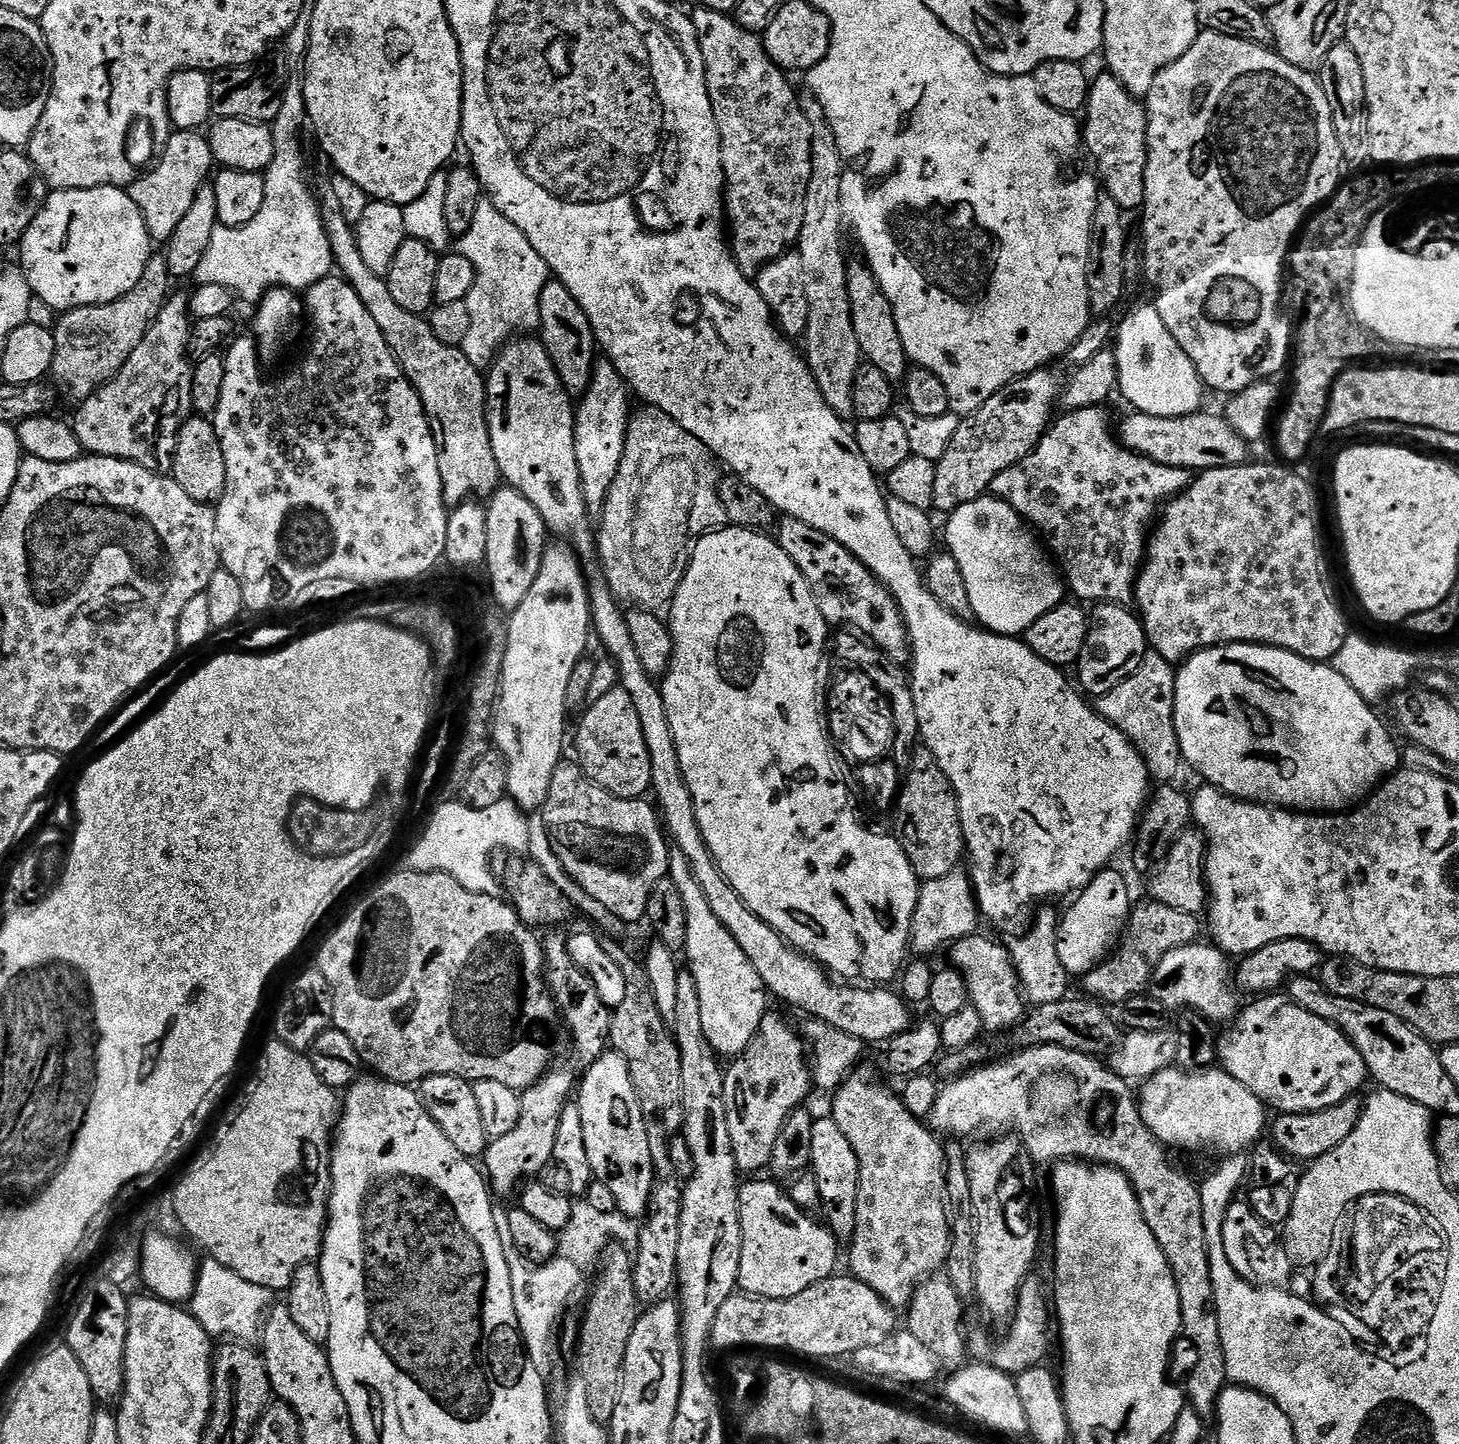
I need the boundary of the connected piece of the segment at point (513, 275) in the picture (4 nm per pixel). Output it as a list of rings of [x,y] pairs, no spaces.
[[[491,200],[478,202],[478,214],[474,214],[476,236],[476,288],[470,290],[466,301],[470,310],[470,331],[462,345],[466,358],[481,370],[492,367],[505,344],[521,334],[532,334],[540,327],[540,295],[547,286],[550,273],[546,262],[530,246],[526,234],[503,216]]]

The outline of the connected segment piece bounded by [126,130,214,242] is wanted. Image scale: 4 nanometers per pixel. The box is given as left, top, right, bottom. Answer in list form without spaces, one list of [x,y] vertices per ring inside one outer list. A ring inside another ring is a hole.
[[[173,131],[172,136],[162,146],[161,152],[164,153],[161,154],[156,168],[150,169],[145,176],[144,173],[137,175],[133,184],[129,184],[126,189],[134,206],[138,206],[146,222],[148,236],[154,242],[167,242],[174,230],[178,230],[178,225],[190,210],[198,190],[209,183],[214,172],[214,161],[207,135],[199,131]]]

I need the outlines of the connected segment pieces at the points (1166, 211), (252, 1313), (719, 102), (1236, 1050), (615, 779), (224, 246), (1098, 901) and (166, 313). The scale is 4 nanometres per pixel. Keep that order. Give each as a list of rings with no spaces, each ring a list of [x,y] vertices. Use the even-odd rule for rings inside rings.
[[[1204,30],[1194,42],[1194,46],[1190,46],[1190,50],[1186,50],[1186,54],[1182,54],[1182,58],[1178,58],[1173,64],[1163,68],[1158,74],[1158,78],[1154,78],[1154,86],[1150,86],[1146,97],[1146,107],[1148,109],[1148,161],[1146,162],[1146,198],[1142,209],[1142,215],[1144,215],[1144,276],[1152,283],[1152,288],[1156,291],[1154,303],[1158,314],[1162,314],[1162,322],[1166,322],[1166,330],[1170,330],[1170,334],[1174,334],[1174,342],[1178,342],[1178,346],[1182,346],[1182,350],[1186,350],[1190,362],[1194,362],[1205,389],[1212,391],[1213,388],[1216,392],[1235,394],[1254,386],[1259,380],[1276,378],[1276,375],[1283,370],[1284,363],[1286,363],[1285,368],[1289,363],[1290,349],[1294,344],[1293,325],[1291,328],[1287,318],[1280,313],[1280,287],[1284,284],[1284,260],[1286,264],[1290,256],[1290,249],[1293,247],[1306,217],[1313,210],[1319,209],[1321,205],[1332,199],[1332,193],[1336,191],[1342,180],[1340,168],[1342,169],[1344,159],[1342,158],[1342,150],[1338,146],[1338,138],[1334,134],[1334,118],[1330,114],[1330,102],[1326,102],[1326,94],[1322,90],[1320,81],[1313,73],[1298,70],[1298,66],[1290,66],[1290,62],[1286,62],[1271,47]]]
[[[211,1258],[205,1259],[199,1265],[196,1277],[196,1289],[190,1301],[190,1311],[195,1318],[207,1330],[209,1336],[213,1338],[231,1338],[236,1342],[256,1342],[260,1339],[261,1331],[264,1327],[264,1318],[273,1303],[274,1294],[262,1286],[254,1286],[254,1282],[246,1282],[246,1278],[238,1278],[234,1270],[226,1270],[222,1262]]]
[[[693,7],[690,15],[696,41],[702,50],[706,90],[710,94],[714,122],[718,122],[724,171],[724,210],[732,257],[738,262],[742,274],[754,278],[770,262],[795,249],[802,234],[806,186],[810,186],[812,173],[812,127],[802,110],[798,92],[788,81],[791,79],[766,55],[764,41],[757,33],[742,30],[727,12]]]
[[[1264,994],[1259,998],[1253,999],[1256,1000],[1253,1004],[1245,1003],[1243,1007],[1241,1007],[1239,1016],[1236,1017],[1235,1020],[1231,1021],[1227,1025],[1226,1031],[1228,1033],[1221,1035],[1219,1037],[1218,1043],[1216,1045],[1216,1054],[1218,1057],[1219,1067],[1223,1068],[1225,1072],[1229,1072],[1232,1077],[1238,1082],[1242,1082],[1242,1086],[1246,1086],[1246,1090],[1250,1090],[1250,1094],[1254,1094],[1265,1106],[1267,1106],[1273,1113],[1276,1114],[1306,1114],[1307,1112],[1321,1112],[1322,1110],[1326,1110],[1330,1106],[1338,1106],[1338,1102],[1342,1102],[1343,1100],[1347,1100],[1349,1098],[1355,1097],[1357,1095],[1356,1091],[1359,1090],[1360,1087],[1363,1086],[1364,1083],[1369,1083],[1370,1077],[1368,1075],[1368,1067],[1366,1066],[1366,1062],[1362,1062],[1362,1054],[1358,1054],[1358,1050],[1354,1046],[1354,1042],[1350,1042],[1350,1038],[1346,1038],[1346,1034],[1340,1028],[1336,1028],[1330,1022],[1326,1022],[1322,1018],[1318,1018],[1314,1014],[1310,1014],[1310,1010],[1302,1010],[1302,1006],[1298,1006],[1295,1002],[1292,1001],[1287,995],[1284,994]]]
[[[617,687],[610,690],[610,694],[605,694],[599,702],[587,705],[583,709],[584,717],[580,720],[580,725],[576,728],[576,756],[582,771],[602,790],[614,794],[618,798],[627,800],[638,800],[649,795],[652,787],[650,778],[650,754],[646,750],[646,738],[642,738],[642,721],[638,719],[638,710],[634,707],[634,701],[630,699],[630,694],[626,690]]]
[[[306,10],[282,40],[282,56],[288,66],[289,78],[278,118],[270,126],[274,138],[274,158],[263,173],[266,191],[262,208],[258,210],[257,217],[244,227],[228,228],[218,224],[214,228],[209,249],[194,277],[197,285],[226,286],[251,306],[259,305],[271,288],[306,292],[323,277],[331,275],[335,267],[333,251],[321,222],[319,203],[308,188],[306,162],[300,140],[302,128],[308,122],[304,79],[300,75],[304,71],[304,59],[308,53],[308,31],[311,25],[312,13]]]
[[[1107,868],[1099,872],[1087,887],[1081,889],[1073,902],[1057,925],[1056,937],[1058,958],[1061,959],[1062,966],[1065,966],[1071,977],[1080,978],[1092,972],[1112,954],[1127,928],[1134,899],[1130,896],[1125,878],[1114,868]]]
[[[169,295],[167,304],[156,315],[156,320],[142,338],[138,350],[126,358],[119,374],[108,384],[104,384],[93,396],[79,401],[76,420],[71,421],[72,429],[81,449],[93,456],[109,456],[119,460],[129,460],[151,472],[171,473],[174,450],[178,446],[178,434],[184,421],[192,412],[193,361],[189,359],[188,342],[190,339],[190,300],[187,295]]]

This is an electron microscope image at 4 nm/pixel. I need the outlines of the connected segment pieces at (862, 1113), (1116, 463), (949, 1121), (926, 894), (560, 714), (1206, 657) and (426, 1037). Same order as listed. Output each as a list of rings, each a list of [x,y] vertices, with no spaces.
[[[808,1018],[803,1022],[802,1036],[810,1049],[813,1085],[824,1092],[832,1092],[841,1087],[832,1100],[830,1118],[836,1123],[838,1130],[846,1134],[850,1146],[854,1146],[854,1154],[858,1154],[858,1218],[852,1239],[847,1245],[851,1275],[877,1292],[889,1308],[907,1309],[916,1287],[928,1277],[937,1275],[948,1263],[952,1235],[948,1229],[944,1202],[948,1169],[944,1161],[945,1145],[936,1141],[935,1134],[924,1125],[927,1123],[922,1122],[921,1117],[910,1114],[903,1099],[897,1093],[895,1096],[886,1085],[875,1084],[864,1072],[856,1072],[848,1080],[848,1075],[864,1056],[864,1041],[850,1038],[850,1034],[842,1034],[842,1030],[834,1030],[834,1026],[821,1020]]]
[[[1103,407],[1065,411],[1064,417],[1061,420],[1059,417],[1049,427],[1032,453],[994,478],[990,492],[1005,500],[1039,533],[1066,581],[1067,591],[1071,595],[1073,592],[1077,601],[1128,606],[1136,595],[1136,580],[1144,567],[1146,541],[1158,513],[1173,496],[1192,483],[1194,476],[1187,468],[1162,466],[1125,448],[1114,435],[1114,420],[1112,424],[1104,411]]]
[[[1049,1044],[1028,1046],[1020,1051],[1024,1052],[1016,1052],[1005,1060],[993,1059],[964,1073],[963,1076],[949,1079],[941,1087],[938,1102],[934,1102],[930,1123],[940,1132],[949,1132],[952,1138],[976,1135],[980,1135],[980,1138],[1000,1138],[1005,1134],[1015,1134],[1024,1145],[1024,1149],[1031,1154],[1033,1161],[1040,1166],[1074,1159],[1116,1168],[1122,1174],[1126,1174],[1136,1191],[1140,1209],[1146,1218],[1146,1226],[1154,1230],[1154,1238],[1158,1246],[1162,1246],[1162,1254],[1166,1254],[1168,1265],[1174,1274],[1174,1282],[1178,1286],[1183,1339],[1188,1339],[1196,1347],[1196,1365],[1188,1376],[1188,1388],[1186,1387],[1187,1403],[1200,1417],[1211,1417],[1229,1383],[1230,1373],[1222,1350],[1222,1334],[1216,1317],[1214,1282],[1210,1278],[1210,1254],[1206,1242],[1206,1222],[1202,1222],[1200,1184],[1192,1181],[1168,1157],[1169,1149],[1148,1129],[1146,1122],[1142,1122],[1137,1097],[1128,1089],[1131,1088],[1129,1081],[1114,1074],[1111,1067],[1104,1065],[1103,1068],[1100,1065],[1103,1063],[1095,1056]]]
[[[957,870],[946,874],[946,878],[934,878],[925,880],[921,883],[920,893],[918,894],[918,906],[914,910],[912,919],[912,938],[910,948],[917,957],[932,958],[935,952],[947,949],[956,941],[966,938],[967,936],[977,935],[976,928],[982,924],[980,909],[976,907],[976,894],[972,891],[972,877],[967,871]]]
[[[552,542],[544,550],[542,566],[538,570],[538,578],[534,578],[534,586],[530,586],[530,594],[522,598],[522,602],[507,617],[508,641],[506,642],[506,662],[502,662],[502,674],[499,699],[496,701],[494,719],[491,725],[491,739],[494,741],[495,751],[504,761],[506,770],[506,782],[508,783],[507,799],[517,804],[521,812],[525,814],[539,813],[544,807],[548,791],[550,790],[550,778],[554,778],[554,770],[562,762],[560,756],[564,752],[564,712],[569,711],[566,702],[566,686],[570,686],[570,674],[574,674],[574,666],[578,661],[585,659],[588,648],[588,636],[590,640],[590,629],[592,628],[592,611],[590,610],[590,598],[588,597],[589,581],[584,580],[584,572],[580,569],[581,557],[572,551],[571,547],[564,542]]]
[[[1222,644],[1218,648],[1204,648],[1189,656],[1179,665],[1174,690],[1174,726],[1178,734],[1178,746],[1185,765],[1188,764],[1213,788],[1220,788],[1237,800],[1254,804],[1279,806],[1309,814],[1344,814],[1355,809],[1376,791],[1385,778],[1401,767],[1400,752],[1388,733],[1388,728],[1372,713],[1373,705],[1333,670],[1331,663],[1307,660],[1281,648],[1267,648],[1264,644]]]
[[[403,870],[388,876],[332,933],[328,941],[320,948],[320,964],[318,971],[332,991],[334,1010],[332,1023],[350,1042],[354,1042],[354,1050],[358,1050],[361,1061],[368,1064],[375,1075],[392,1080],[396,1084],[409,1086],[419,1085],[427,1076],[450,1074],[460,1076],[469,1082],[489,1080],[502,1082],[502,1086],[510,1086],[510,1090],[524,1093],[530,1086],[537,1084],[553,1067],[552,1059],[560,1048],[560,1028],[562,1032],[562,1013],[556,1007],[556,1000],[546,983],[546,950],[532,932],[533,929],[524,923],[519,912],[511,903],[500,896],[474,894],[445,872],[413,872]]]

